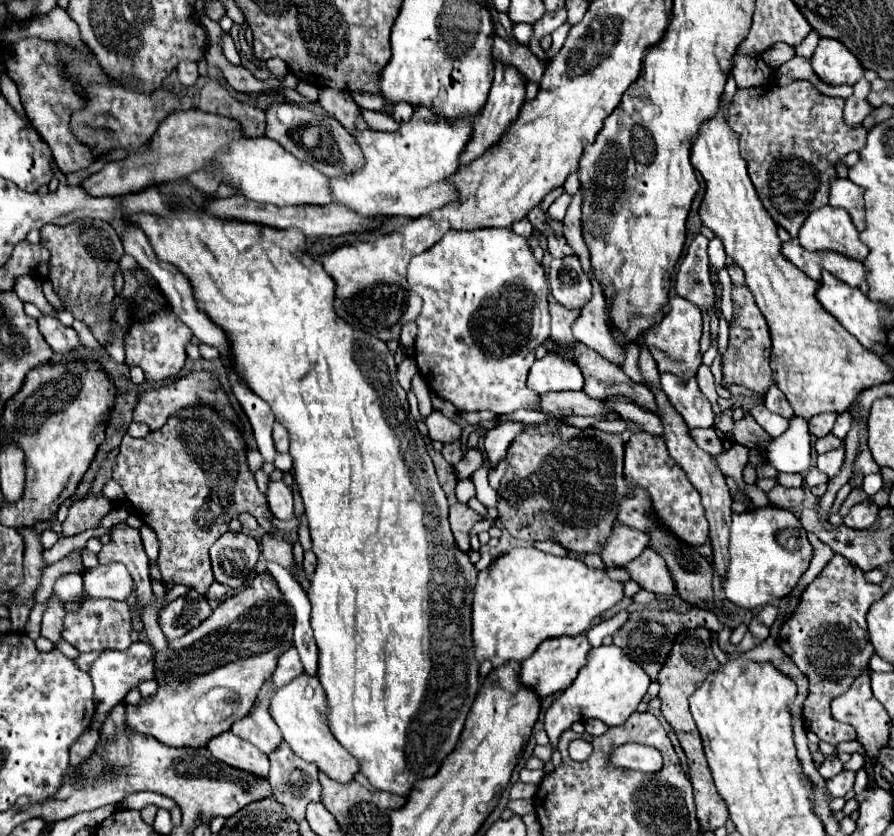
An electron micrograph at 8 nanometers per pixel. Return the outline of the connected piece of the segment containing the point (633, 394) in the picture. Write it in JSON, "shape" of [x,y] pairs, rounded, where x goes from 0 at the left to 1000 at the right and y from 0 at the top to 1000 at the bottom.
{"shape":[[[645,411],[643,416],[632,419],[630,423],[645,433],[645,438],[650,440],[654,452],[652,469],[657,469],[659,474],[670,478],[677,478],[681,474],[701,474],[717,488],[735,495],[730,469],[721,459],[708,457],[690,435],[683,435],[654,411]]]}

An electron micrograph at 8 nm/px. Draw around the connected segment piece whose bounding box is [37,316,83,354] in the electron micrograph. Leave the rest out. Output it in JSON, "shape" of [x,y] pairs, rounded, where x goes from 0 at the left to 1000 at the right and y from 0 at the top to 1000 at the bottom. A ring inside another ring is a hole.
{"shape":[[[46,378],[41,385],[44,385],[46,400],[50,402],[53,411],[59,416],[62,423],[75,423],[75,421],[86,419],[86,416],[93,414],[86,397],[77,390],[70,390],[64,380]]]}

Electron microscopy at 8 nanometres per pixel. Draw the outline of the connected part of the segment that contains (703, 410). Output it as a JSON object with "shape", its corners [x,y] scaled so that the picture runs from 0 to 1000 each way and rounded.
{"shape":[[[746,445],[746,447],[739,447],[739,462],[748,481],[753,483],[753,488],[757,488],[757,493],[764,498],[771,512],[798,510],[795,481],[784,471],[777,452],[762,455],[760,450],[753,450]]]}

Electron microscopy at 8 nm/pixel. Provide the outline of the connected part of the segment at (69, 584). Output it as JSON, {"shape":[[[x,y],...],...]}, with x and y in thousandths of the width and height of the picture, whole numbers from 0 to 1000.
{"shape":[[[70,687],[68,691],[64,691],[64,699],[59,703],[59,708],[68,718],[79,718],[82,713],[91,711],[91,706],[93,706],[93,691],[91,691],[91,687]]]}

